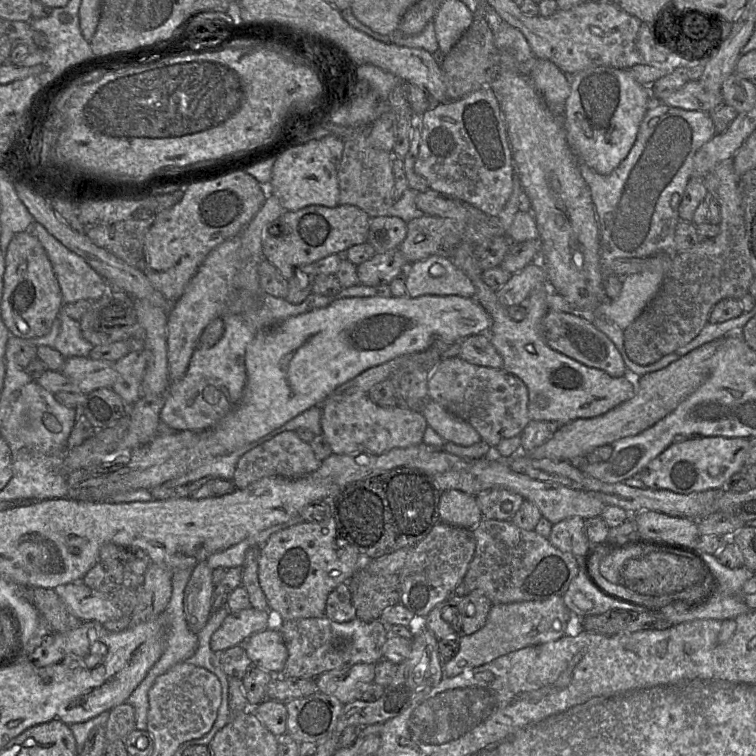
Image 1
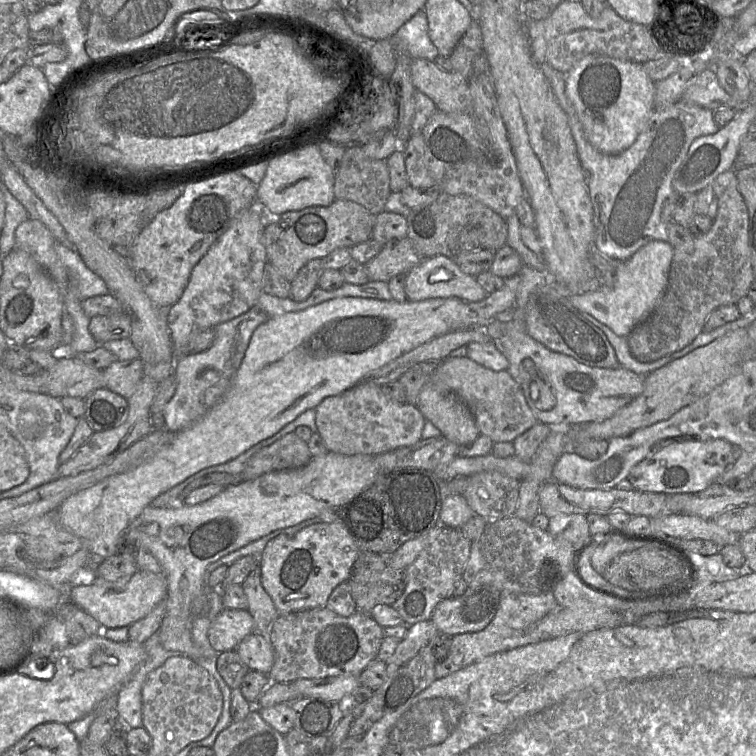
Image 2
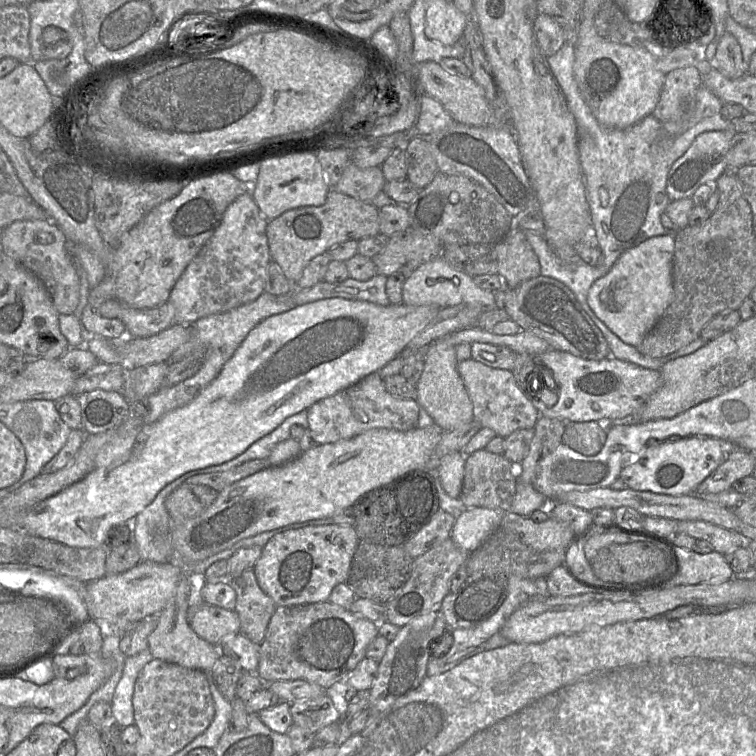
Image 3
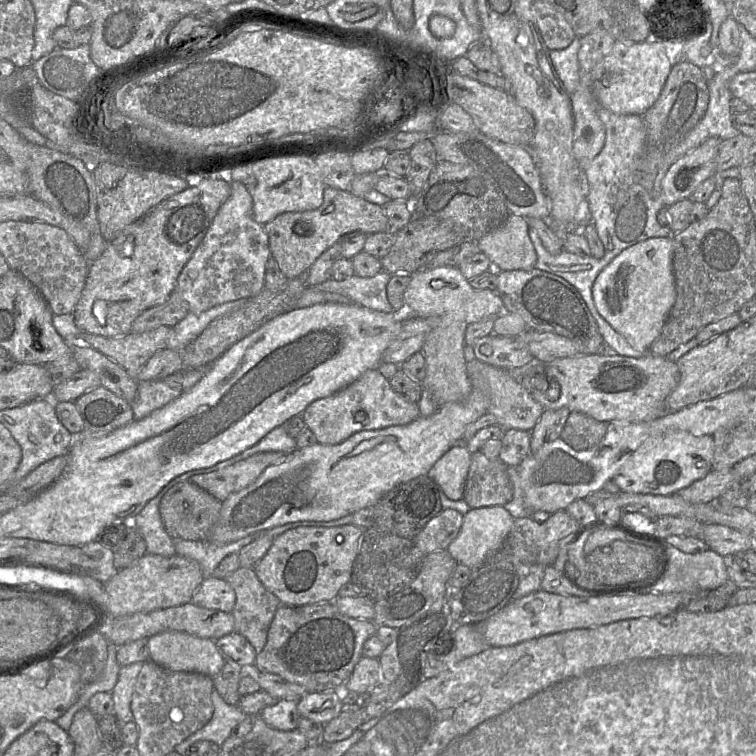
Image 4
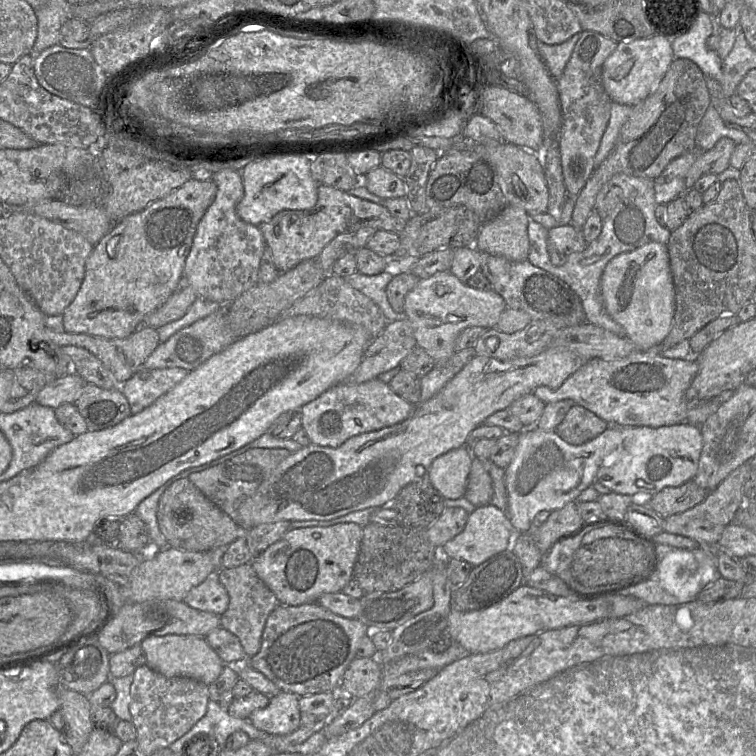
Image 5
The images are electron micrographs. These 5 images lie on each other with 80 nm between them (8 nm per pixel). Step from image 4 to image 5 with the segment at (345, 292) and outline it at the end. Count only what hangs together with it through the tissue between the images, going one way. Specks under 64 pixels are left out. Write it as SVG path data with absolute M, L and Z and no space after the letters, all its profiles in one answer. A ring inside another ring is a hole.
M389 264L386 270L379 274L366 275L357 271L344 278L353 288L371 298L380 307L389 322L406 318L405 313L396 312L388 300L387 285L394 275L396 273Z

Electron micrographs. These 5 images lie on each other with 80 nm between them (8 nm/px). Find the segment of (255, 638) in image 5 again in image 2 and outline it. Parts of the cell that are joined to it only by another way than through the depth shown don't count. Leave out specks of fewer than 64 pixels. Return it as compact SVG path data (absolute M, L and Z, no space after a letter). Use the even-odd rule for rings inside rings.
M259 560L257 566L243 581L242 588L248 601L247 610L254 619L254 633L269 637L270 628L279 613L271 597L262 587Z

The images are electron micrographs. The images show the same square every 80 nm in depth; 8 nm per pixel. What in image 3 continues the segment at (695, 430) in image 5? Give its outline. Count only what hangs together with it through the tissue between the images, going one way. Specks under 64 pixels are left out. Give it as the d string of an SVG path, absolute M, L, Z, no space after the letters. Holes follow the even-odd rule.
M708 436L676 437L656 442L633 463L622 469L619 479L635 491L651 491L680 496L694 494L697 486L726 459L734 449L728 442Z

